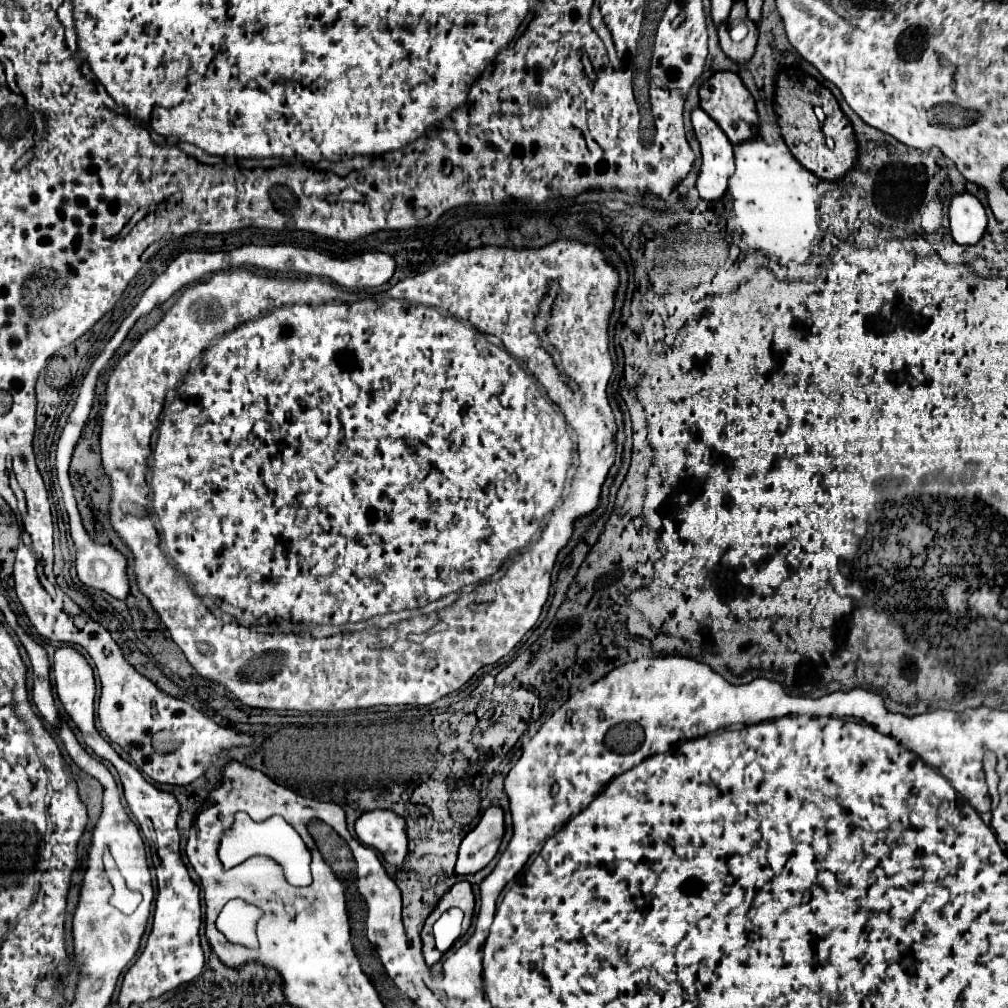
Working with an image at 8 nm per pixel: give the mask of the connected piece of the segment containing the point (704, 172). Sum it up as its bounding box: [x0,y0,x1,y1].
[691,107,735,199]

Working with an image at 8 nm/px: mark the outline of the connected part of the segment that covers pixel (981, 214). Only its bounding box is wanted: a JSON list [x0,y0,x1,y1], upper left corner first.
[949,193,987,245]

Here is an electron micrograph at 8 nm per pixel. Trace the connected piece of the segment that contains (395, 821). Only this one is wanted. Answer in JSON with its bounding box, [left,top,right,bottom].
[357,811,407,865]

